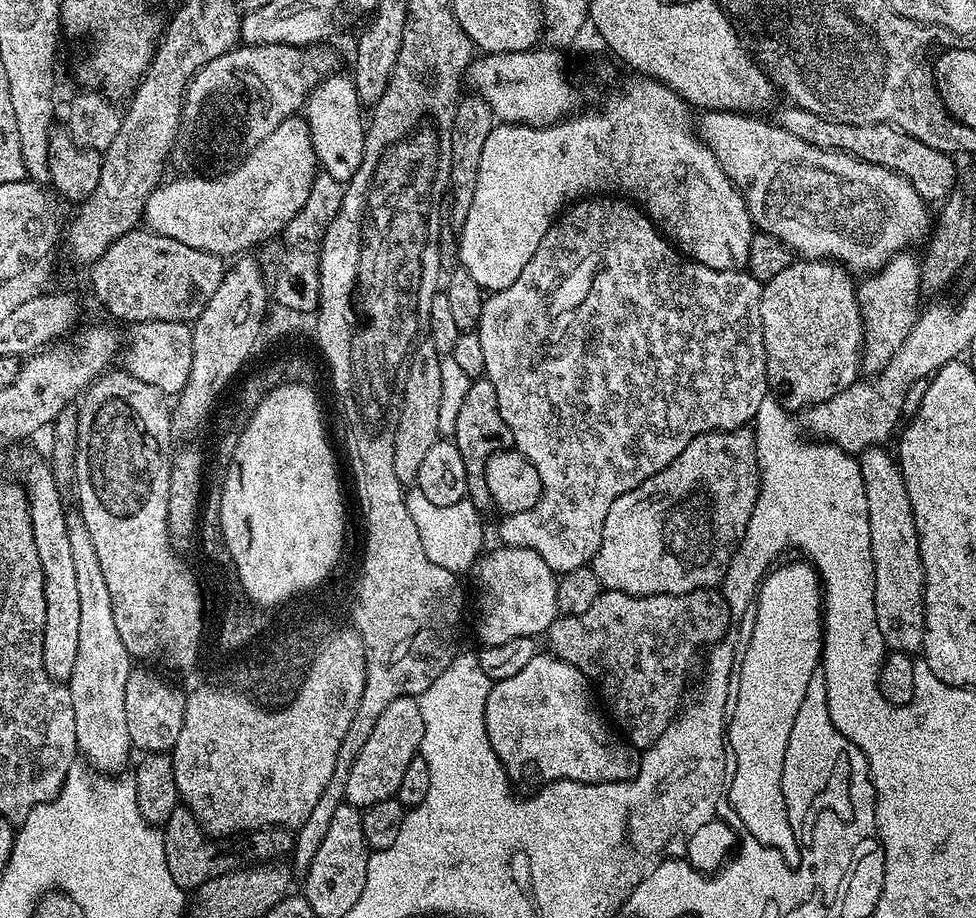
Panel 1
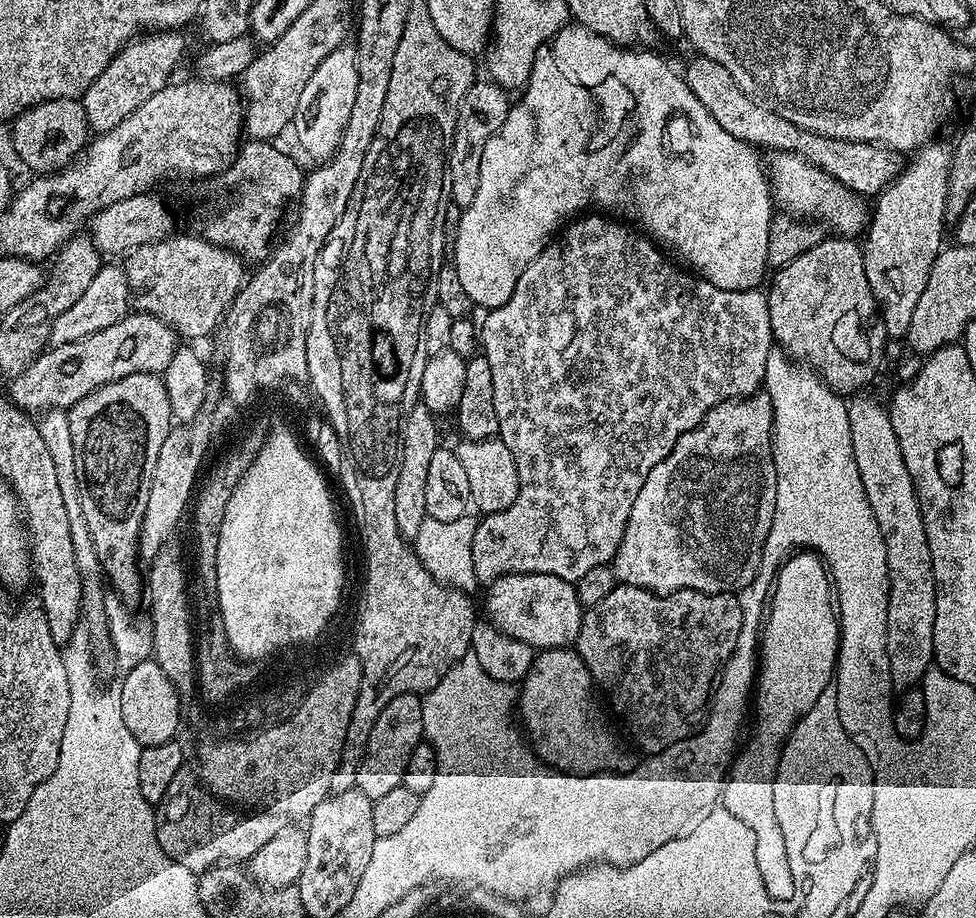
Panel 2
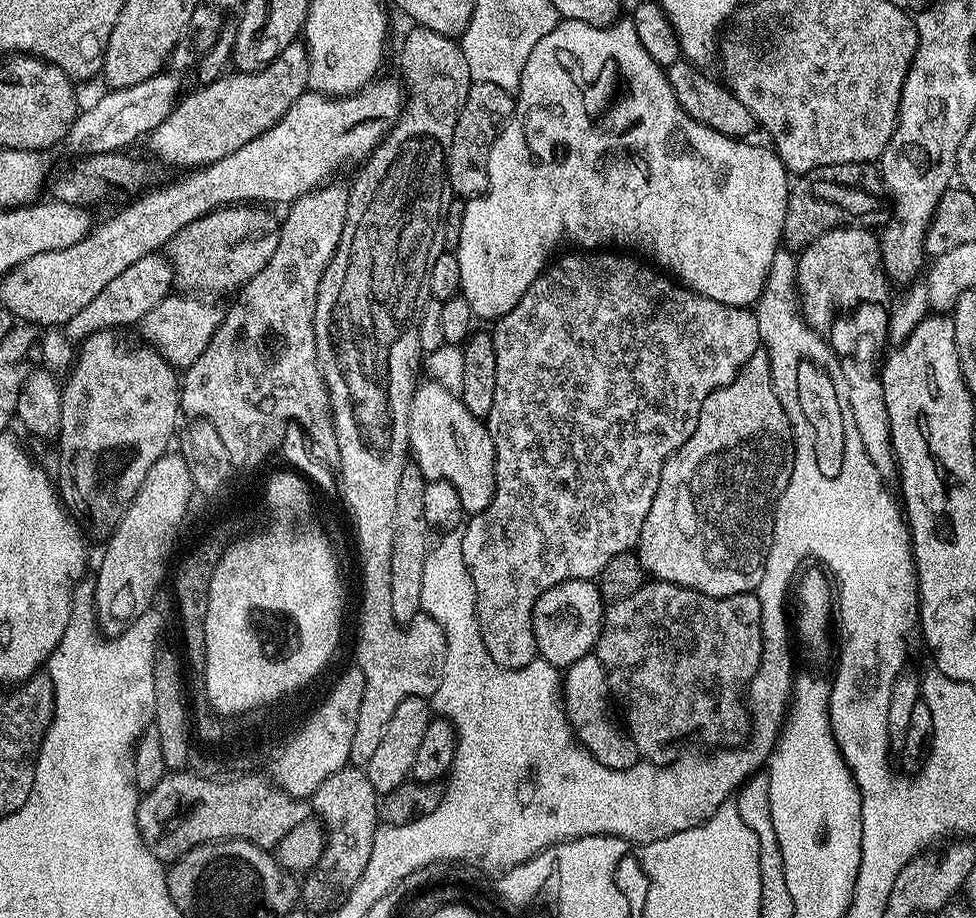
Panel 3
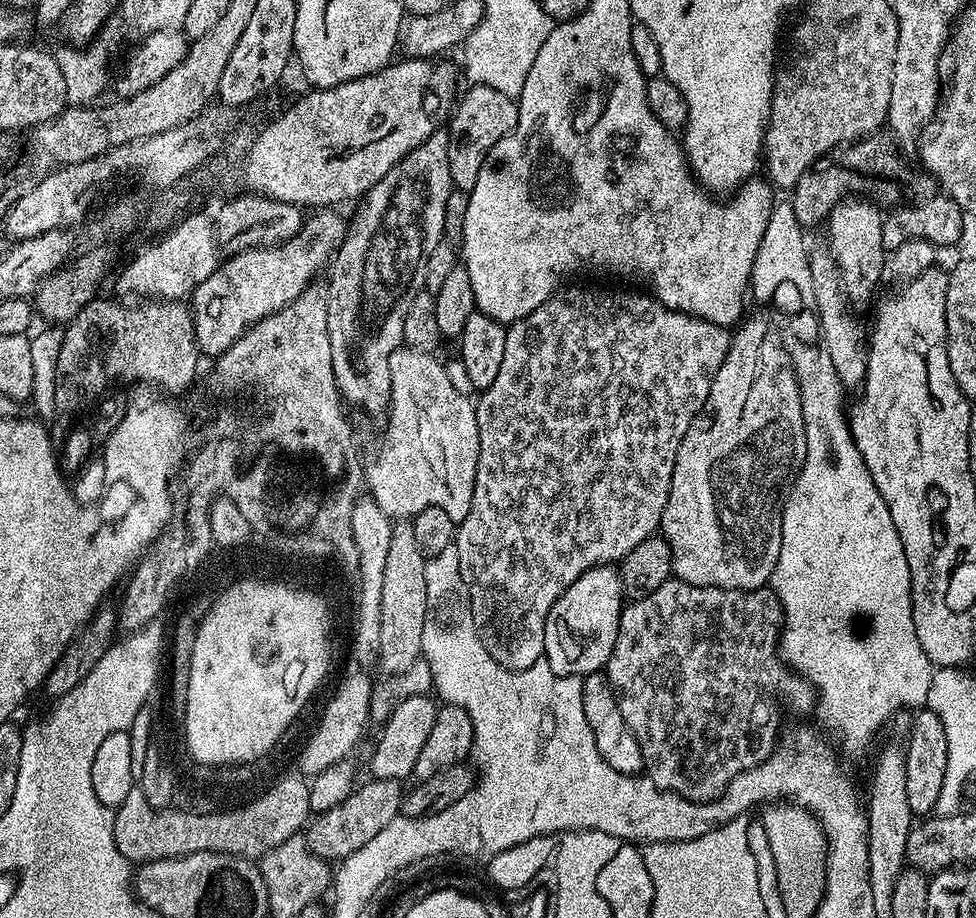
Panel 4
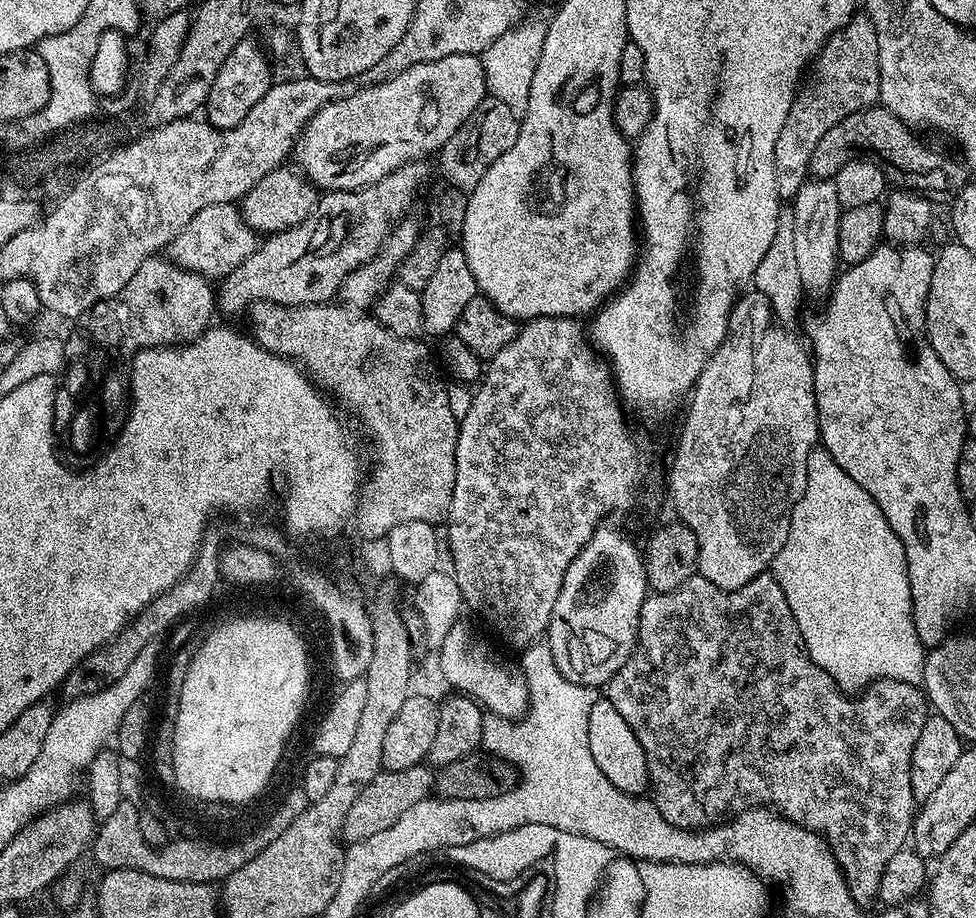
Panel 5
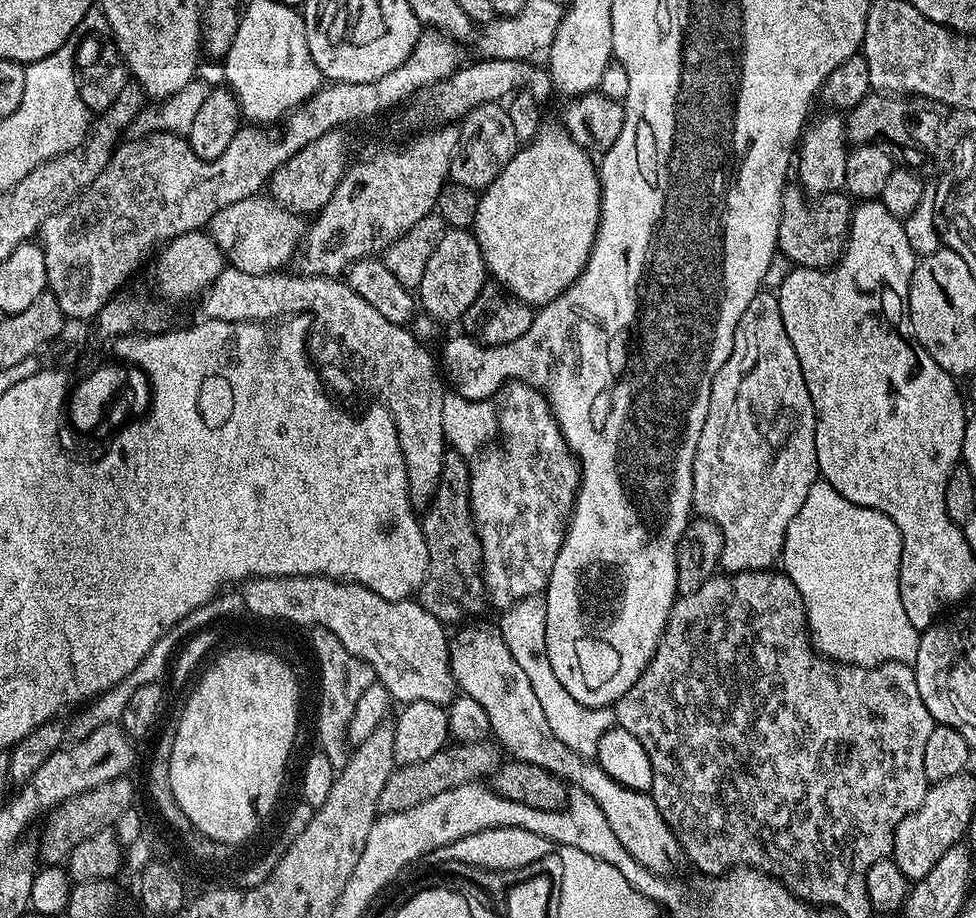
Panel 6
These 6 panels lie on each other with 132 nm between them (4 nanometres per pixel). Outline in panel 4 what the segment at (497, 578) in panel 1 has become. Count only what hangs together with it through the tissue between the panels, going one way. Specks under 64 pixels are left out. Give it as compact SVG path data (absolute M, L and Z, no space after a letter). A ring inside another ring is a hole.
M612 566L586 570L578 582L564 589L546 618L544 656L559 676L585 677L605 667L618 638L620 610L626 603L619 571Z

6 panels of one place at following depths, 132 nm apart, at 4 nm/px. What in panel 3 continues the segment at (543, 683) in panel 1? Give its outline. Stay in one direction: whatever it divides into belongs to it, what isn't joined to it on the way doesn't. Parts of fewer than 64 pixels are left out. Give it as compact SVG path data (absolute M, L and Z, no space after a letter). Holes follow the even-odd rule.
M595 654L578 658L566 669L562 676L564 702L568 714L568 723L572 725L575 739L594 759L607 768L632 768L641 759L634 746L631 735L622 727L621 721L612 717L614 704L608 691L608 679L602 662Z

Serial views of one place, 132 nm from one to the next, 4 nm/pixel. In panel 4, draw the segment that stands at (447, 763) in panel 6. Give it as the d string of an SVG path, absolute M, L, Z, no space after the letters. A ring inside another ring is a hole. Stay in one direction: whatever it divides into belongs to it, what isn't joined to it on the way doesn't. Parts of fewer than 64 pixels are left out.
M369 779L369 784L361 783L338 806L319 813L307 825L306 839L310 850L318 858L329 862L345 860L354 850L366 846L374 834L379 834L385 826L401 815L400 804L404 800L405 789L399 780Z

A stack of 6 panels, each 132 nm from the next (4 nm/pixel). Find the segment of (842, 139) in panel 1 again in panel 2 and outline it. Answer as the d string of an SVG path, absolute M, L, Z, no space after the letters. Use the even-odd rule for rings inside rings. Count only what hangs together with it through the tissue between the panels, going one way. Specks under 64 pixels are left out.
M699 54L693 57L693 60L682 68L684 80L690 90L694 90L694 98L698 98L698 102L702 102L706 110L710 110L714 122L718 122L718 126L722 126L726 134L734 134L734 138L761 149L798 154L806 162L818 166L826 174L830 174L835 180L865 198L872 198L883 192L904 167L905 157L892 148L885 148L883 144L826 138L822 134L802 130L802 126L794 126L794 122L782 118L782 114L774 114L774 110L750 98L750 94L746 94L742 86L738 86L738 82L730 78L730 73L723 66L718 66L718 62Z

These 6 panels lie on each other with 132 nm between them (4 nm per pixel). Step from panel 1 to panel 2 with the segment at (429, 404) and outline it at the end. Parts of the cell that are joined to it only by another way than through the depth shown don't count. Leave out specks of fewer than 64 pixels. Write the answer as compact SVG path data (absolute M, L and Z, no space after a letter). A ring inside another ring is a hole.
M416 402L409 412L407 409L400 425L400 469L394 486L394 518L398 521L398 530L409 542L415 541L422 522L428 519L426 478L430 471L430 458L434 458L438 447L436 420L437 417L423 402Z

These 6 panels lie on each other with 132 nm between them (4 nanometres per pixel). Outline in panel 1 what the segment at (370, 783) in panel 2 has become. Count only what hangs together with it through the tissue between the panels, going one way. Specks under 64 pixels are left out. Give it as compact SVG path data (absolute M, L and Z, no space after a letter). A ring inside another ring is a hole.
M415 696L394 698L394 702L390 702L382 714L378 714L378 722L374 730L370 730L370 738L366 738L366 746L358 750L358 758L354 758L354 766L350 766L345 801L363 810L374 806L374 802L393 799L410 762L414 762L414 758L420 754L423 733L419 699Z

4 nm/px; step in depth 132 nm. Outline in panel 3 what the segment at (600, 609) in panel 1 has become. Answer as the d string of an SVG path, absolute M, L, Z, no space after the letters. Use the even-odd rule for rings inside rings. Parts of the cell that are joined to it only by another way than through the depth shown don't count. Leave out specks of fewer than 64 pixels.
M653 579L651 582L646 582L638 590L634 590L634 594L630 594L630 598L622 598L621 600L611 601L611 603L609 603L607 607L605 607L604 625L602 626L602 630L600 631L600 637L598 638L598 642L596 643L594 654L596 655L596 657L599 658L599 660L602 662L602 666L604 667L604 673L606 674L606 678L608 679L608 691L610 693L611 699L615 701L615 703L618 705L619 711L620 708L622 711L624 711L624 716L622 715L622 720L623 723L626 725L626 730L628 734L631 735L634 746L640 751L641 757L643 757L643 759L647 761L647 763L669 763L669 761L671 761L674 756L674 753L672 753L672 751L674 751L675 748L679 746L679 744L686 743L687 740L689 740L689 742L692 744L716 744L712 746L719 746L720 748L731 748L733 747L733 745L742 744L745 740L748 739L750 735L750 713L747 707L745 707L745 705L742 703L742 699L744 693L747 691L748 684L751 682L751 678L756 673L761 658L762 642L760 641L760 614L760 599L757 596L756 592L743 592L742 594L734 596L707 596L706 594L702 594L701 592L699 592L698 590L694 590L693 588L683 588L682 586L678 586L677 584L671 584L670 582L666 582L665 580L657 579Z

